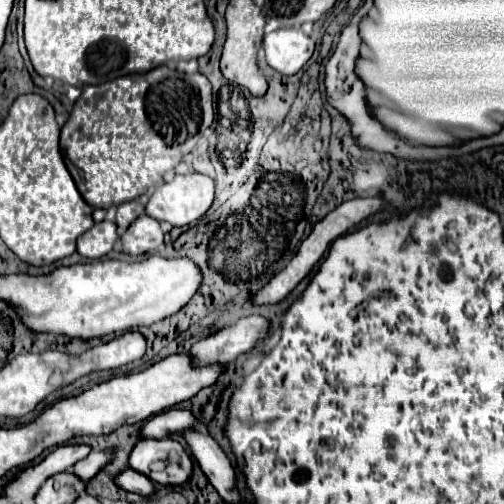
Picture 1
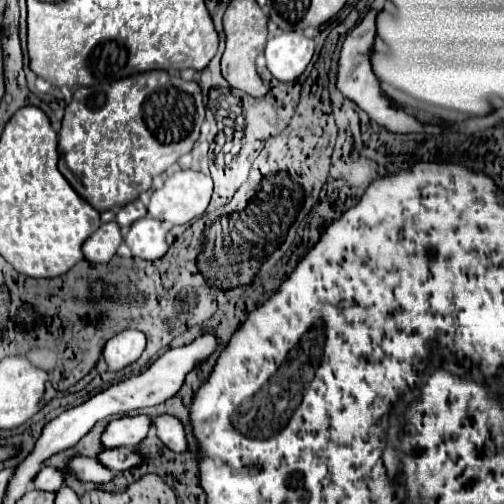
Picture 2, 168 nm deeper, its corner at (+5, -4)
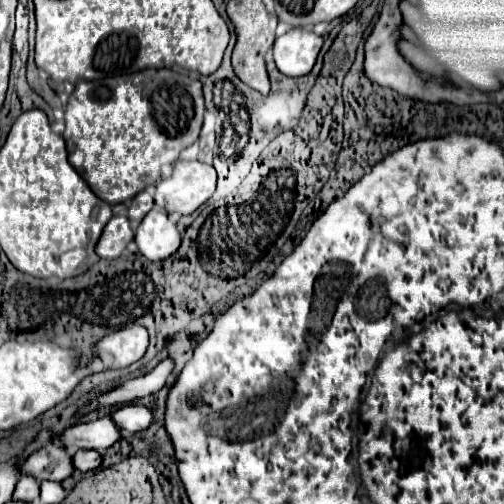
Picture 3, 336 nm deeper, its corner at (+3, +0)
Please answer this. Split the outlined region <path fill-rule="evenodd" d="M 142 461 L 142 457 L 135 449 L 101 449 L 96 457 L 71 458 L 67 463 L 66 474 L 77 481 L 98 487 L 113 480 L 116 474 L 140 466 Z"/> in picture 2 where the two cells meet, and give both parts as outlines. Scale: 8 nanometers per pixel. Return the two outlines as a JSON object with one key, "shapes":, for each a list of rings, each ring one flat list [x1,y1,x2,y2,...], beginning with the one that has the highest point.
{"shapes":[[[129,448,101,449,96,455,96,461,100,462,106,471,114,475,138,467,142,464,142,457]],[[75,456,67,463,67,476,76,478,77,481,92,484,98,487,102,483,108,483,114,479,114,473,106,471,106,468,96,461,96,457]]]}

